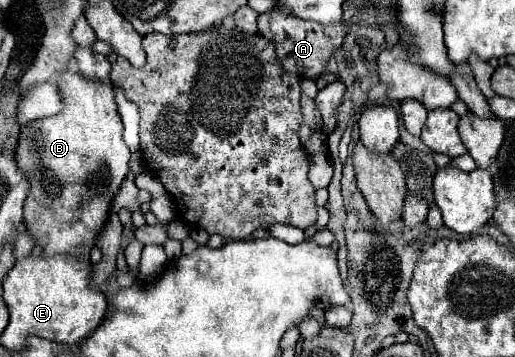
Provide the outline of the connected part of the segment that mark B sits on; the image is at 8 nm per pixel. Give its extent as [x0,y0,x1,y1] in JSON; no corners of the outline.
[17,70,131,256]

